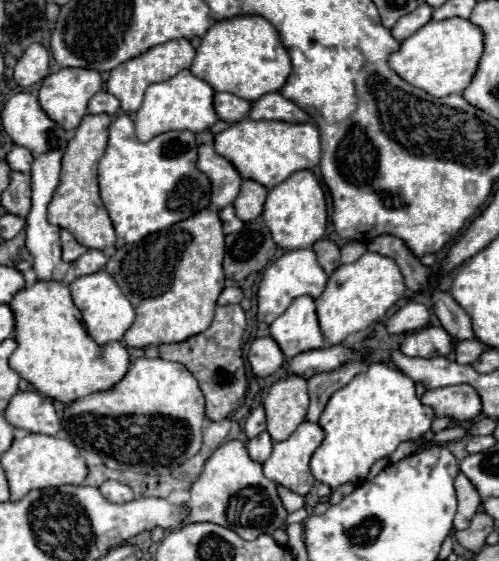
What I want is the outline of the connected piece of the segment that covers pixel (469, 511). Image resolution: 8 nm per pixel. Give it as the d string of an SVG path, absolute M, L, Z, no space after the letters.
M459 474L455 478L455 492L457 492L457 514L453 520L453 530L463 530L471 522L473 514L479 510L481 498L475 492L475 486L467 480L467 476Z

